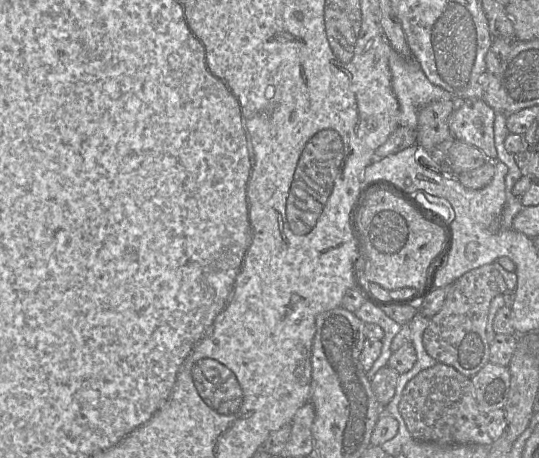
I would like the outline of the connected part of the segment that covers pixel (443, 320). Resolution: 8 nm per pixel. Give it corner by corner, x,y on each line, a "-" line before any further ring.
493,263
463,274
449,287
442,309
430,318
423,334
426,352
438,363
454,367
471,378
489,361
490,344
487,339
487,321
492,300
507,291
506,282

